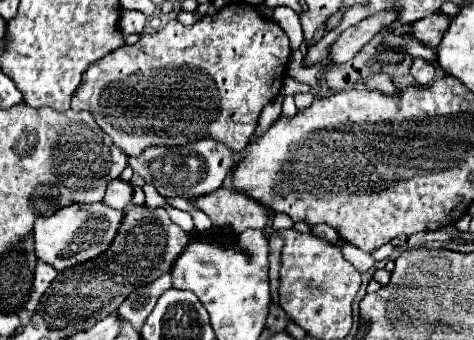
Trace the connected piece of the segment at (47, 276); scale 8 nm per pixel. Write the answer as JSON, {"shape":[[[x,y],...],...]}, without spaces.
{"shape":[[[39,260],[39,262],[37,262],[37,268],[35,268],[35,282],[33,282],[35,292],[45,294],[45,290],[49,288],[49,284],[51,284],[55,278],[57,278],[57,270]]]}

